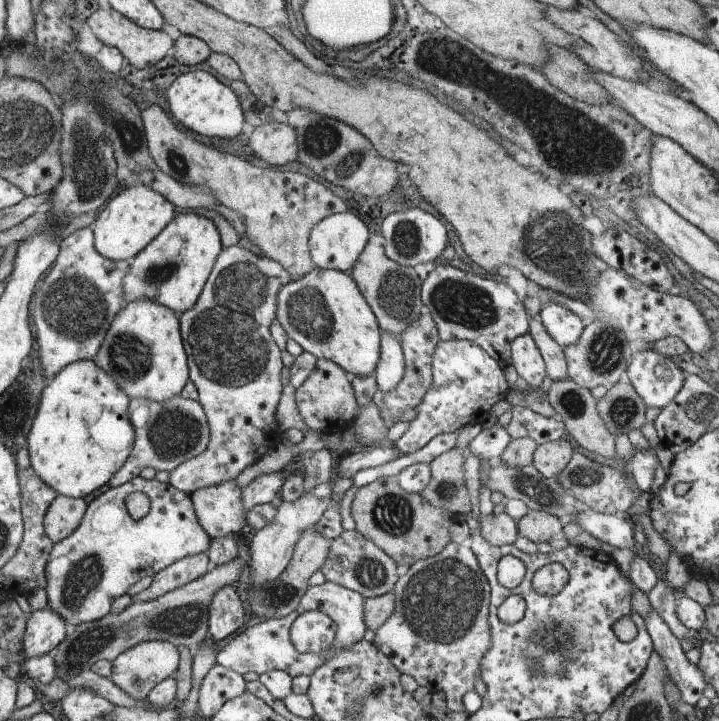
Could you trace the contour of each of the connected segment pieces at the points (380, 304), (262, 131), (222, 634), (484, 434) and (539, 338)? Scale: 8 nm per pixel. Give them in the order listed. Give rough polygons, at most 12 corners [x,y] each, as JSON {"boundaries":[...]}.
{"boundaries":[[[368,240],[350,274],[384,332],[420,319],[420,278]],[[266,122],[250,148],[270,167],[294,162],[297,129]],[[220,591],[211,603],[212,641],[244,624],[243,595]],[[500,424],[483,428],[465,452],[495,462],[511,439]],[[532,317],[535,343],[553,382],[569,378],[564,351]]]}

